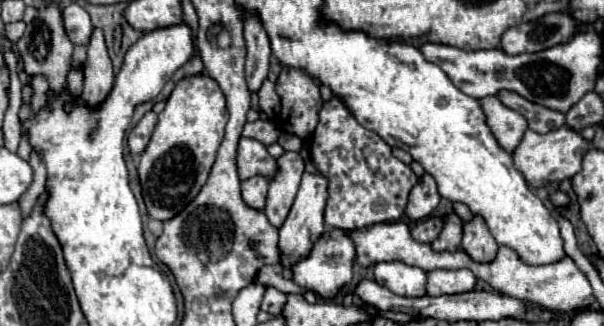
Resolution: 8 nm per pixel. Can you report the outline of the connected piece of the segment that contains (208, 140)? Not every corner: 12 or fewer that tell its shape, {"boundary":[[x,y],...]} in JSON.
{"boundary":[[211,76],[173,88],[139,160],[149,216],[197,196],[227,124]]}

